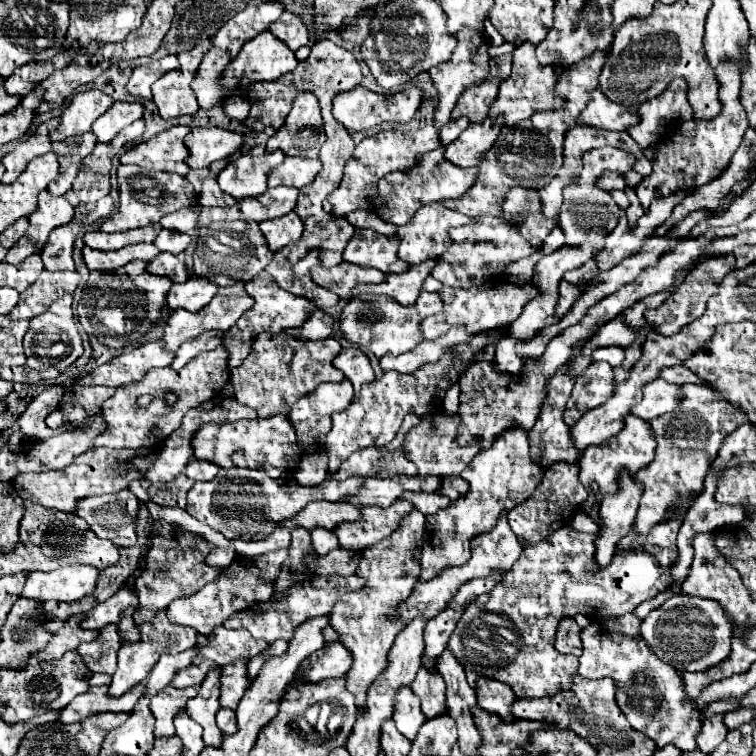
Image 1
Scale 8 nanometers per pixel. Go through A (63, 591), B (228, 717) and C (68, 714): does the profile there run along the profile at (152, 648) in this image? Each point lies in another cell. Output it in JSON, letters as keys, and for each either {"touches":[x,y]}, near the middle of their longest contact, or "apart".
{"A":"apart","B":"apart","C":{"touches":[126,692]}}

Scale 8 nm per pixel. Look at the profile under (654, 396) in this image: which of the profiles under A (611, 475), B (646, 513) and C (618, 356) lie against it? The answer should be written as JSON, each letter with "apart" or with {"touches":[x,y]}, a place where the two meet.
{"A":{"touches":[640,417]},"B":{"touches":[672,410]},"C":"apart"}

